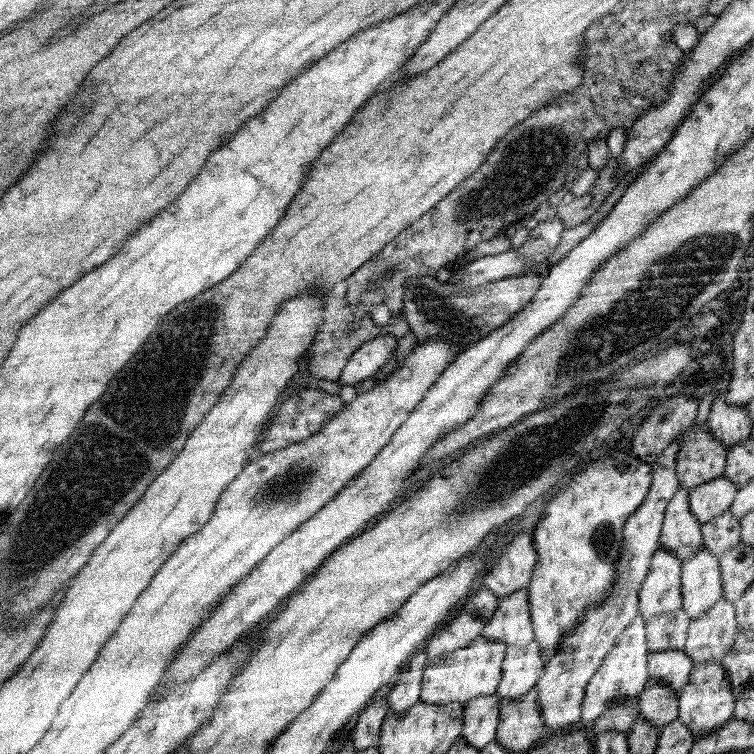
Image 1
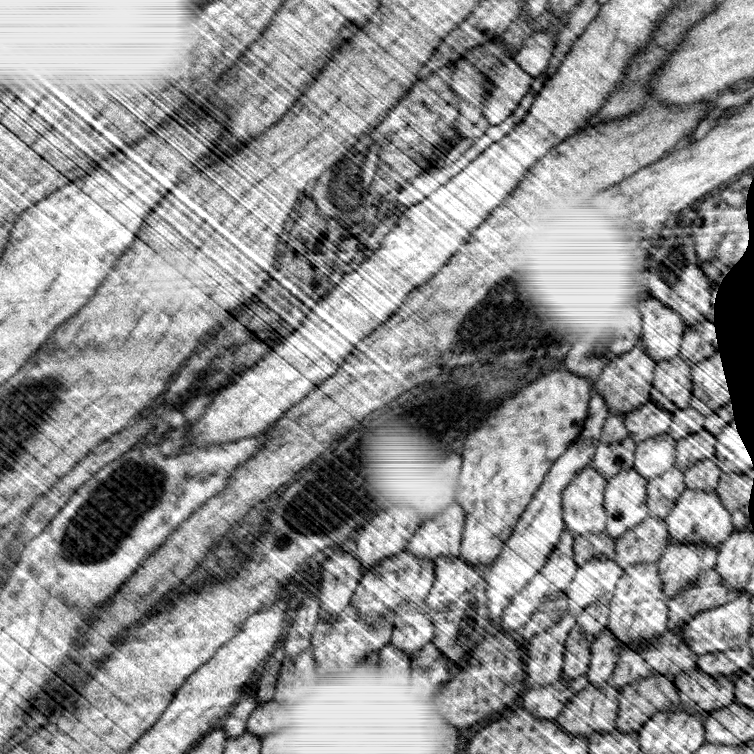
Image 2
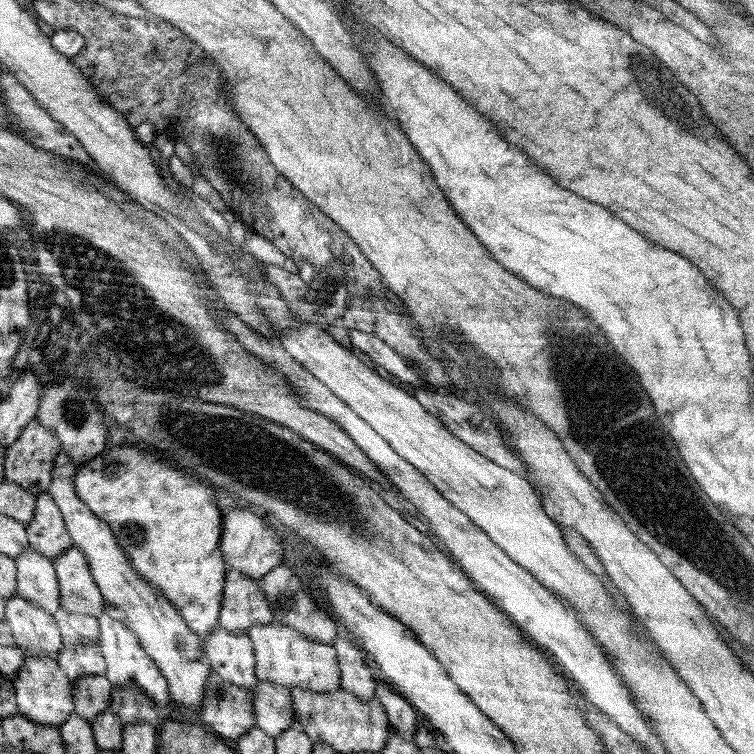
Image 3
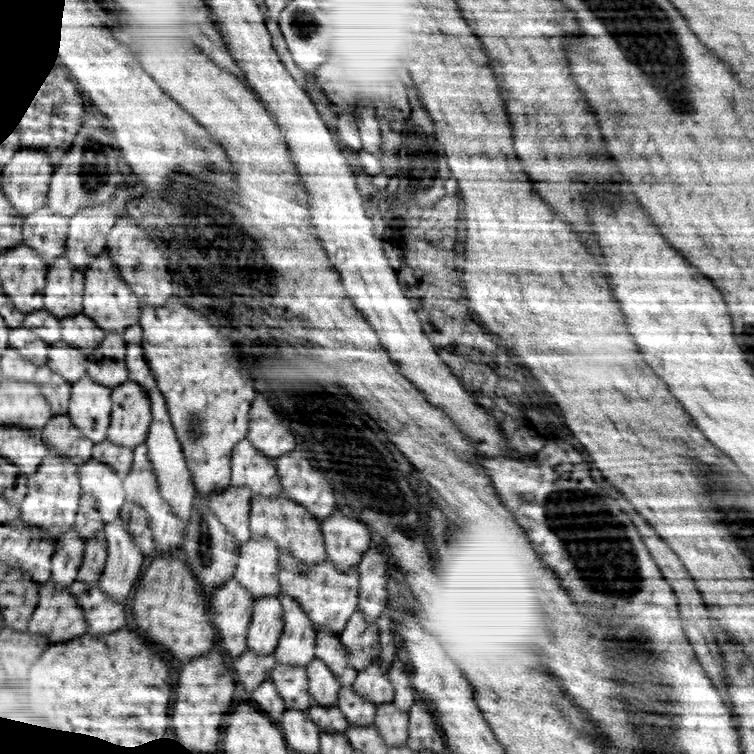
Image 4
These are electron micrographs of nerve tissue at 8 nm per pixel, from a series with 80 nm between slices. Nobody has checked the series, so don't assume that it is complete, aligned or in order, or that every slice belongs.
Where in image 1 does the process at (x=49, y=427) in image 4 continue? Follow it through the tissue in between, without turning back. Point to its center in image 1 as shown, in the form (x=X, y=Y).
(x=708, y=636)

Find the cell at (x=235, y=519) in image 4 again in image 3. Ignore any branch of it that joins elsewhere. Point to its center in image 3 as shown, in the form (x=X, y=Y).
(x=232, y=656)

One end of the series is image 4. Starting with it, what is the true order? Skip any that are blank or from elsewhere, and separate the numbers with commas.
4, 2, 3, 1

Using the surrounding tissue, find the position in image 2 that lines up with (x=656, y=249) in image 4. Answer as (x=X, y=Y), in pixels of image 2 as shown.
(x=102, y=186)

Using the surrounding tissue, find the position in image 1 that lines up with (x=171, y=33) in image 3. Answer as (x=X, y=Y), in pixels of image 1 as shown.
(x=583, y=34)

